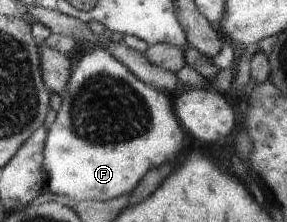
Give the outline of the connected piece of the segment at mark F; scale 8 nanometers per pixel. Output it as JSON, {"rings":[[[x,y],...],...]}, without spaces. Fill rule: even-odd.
{"rings":[[[95,46],[90,53],[85,54],[80,59],[69,78],[66,93],[61,95],[61,98],[62,103],[56,113],[54,122],[50,125],[46,139],[44,149],[44,175],[46,176],[50,191],[53,194],[68,196],[71,202],[86,202],[89,200],[102,202],[113,197],[119,197],[119,195],[125,195],[125,193],[129,193],[129,191],[137,185],[137,181],[139,181],[151,167],[157,167],[159,163],[163,163],[163,159],[165,159],[165,161],[169,161],[171,157],[175,159],[175,153],[181,149],[181,139],[183,139],[183,135],[174,116],[169,94],[164,94],[150,84],[143,83],[142,80],[136,77],[124,64],[119,63],[119,60],[116,60],[110,52],[99,46]]]}

